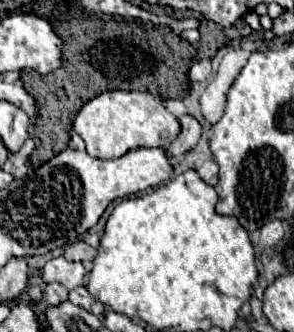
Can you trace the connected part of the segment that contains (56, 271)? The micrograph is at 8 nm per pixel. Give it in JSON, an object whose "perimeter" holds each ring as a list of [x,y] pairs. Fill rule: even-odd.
{"perimeter":[[[64,257],[50,259],[42,269],[42,281],[44,283],[58,281],[66,289],[74,289],[74,287],[82,285],[84,275],[86,275],[86,269],[82,267],[82,263],[72,263],[72,261],[66,261]]]}

